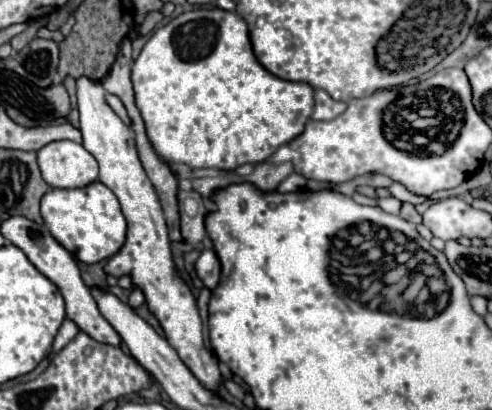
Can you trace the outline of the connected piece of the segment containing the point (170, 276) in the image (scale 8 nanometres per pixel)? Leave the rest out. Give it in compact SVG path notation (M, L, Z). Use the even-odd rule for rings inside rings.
M87 77L77 79L77 105L81 115L81 133L83 133L83 147L97 159L99 163L99 181L107 185L121 203L123 215L127 219L127 241L121 251L111 257L105 265L105 273L113 277L129 275L137 287L143 289L151 313L159 319L161 327L165 329L169 345L177 351L181 361L191 369L191 373L211 391L217 389L221 381L219 361L217 357L205 349L203 335L201 335L201 317L197 311L197 303L189 287L179 279L175 273L175 265L171 259L169 235L165 217L157 199L157 193L147 179L143 165L137 157L135 139L131 129L111 111L105 103L105 89L101 83L95 83Z

